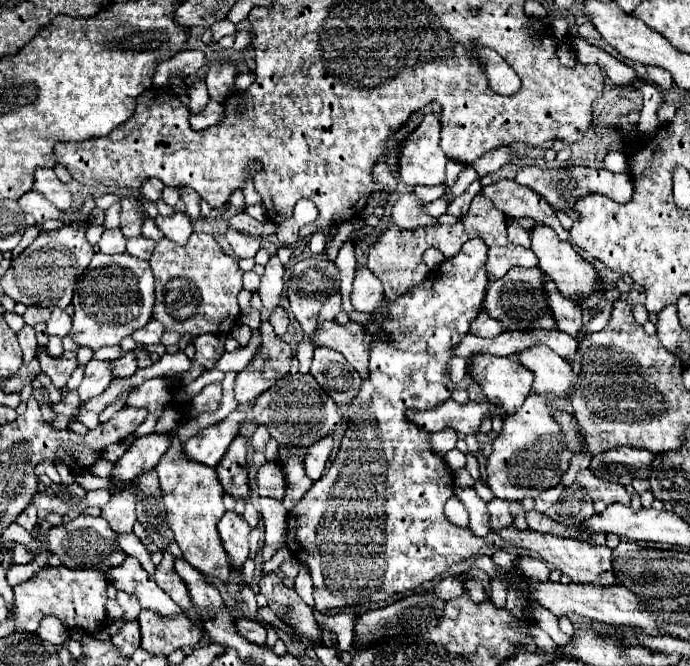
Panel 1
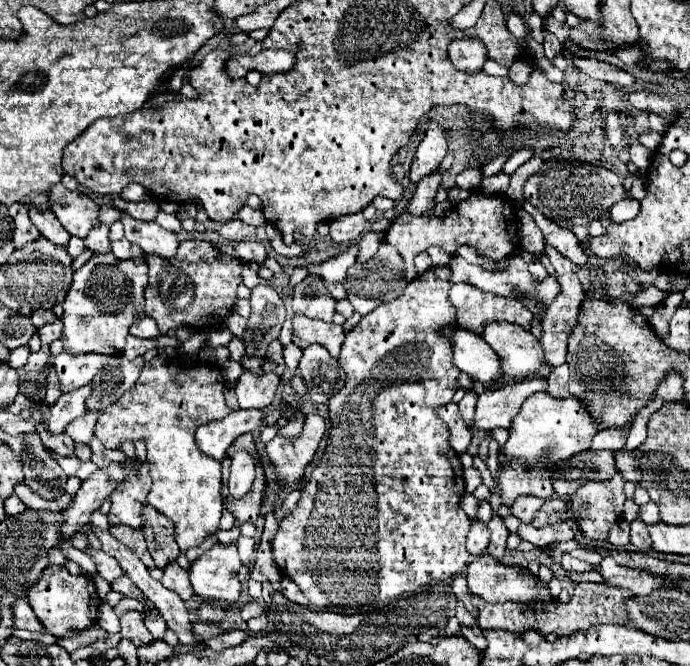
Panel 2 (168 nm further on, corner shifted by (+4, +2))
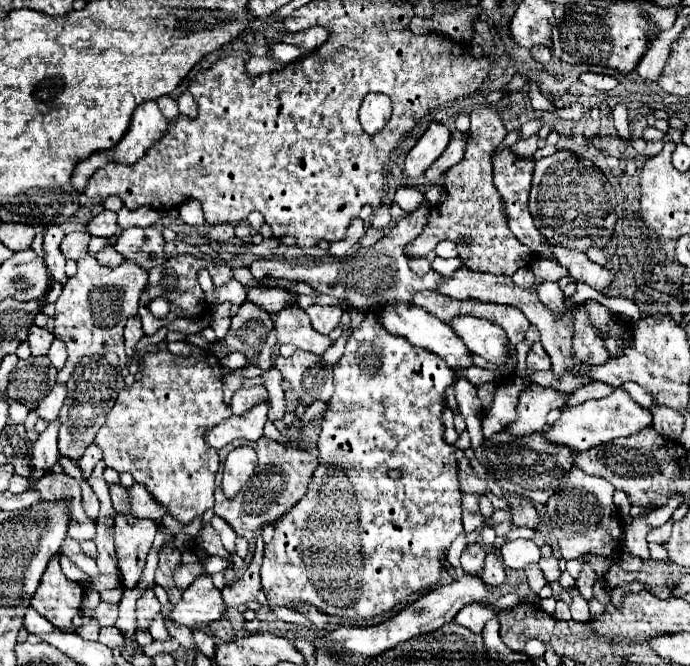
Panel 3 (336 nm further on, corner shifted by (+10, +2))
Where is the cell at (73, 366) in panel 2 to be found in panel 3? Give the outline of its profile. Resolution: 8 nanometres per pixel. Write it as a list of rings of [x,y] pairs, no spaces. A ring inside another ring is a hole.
[[[54,384],[54,388],[50,390],[50,394],[36,406],[36,410],[38,410],[38,414],[40,414],[40,418],[42,420],[46,420],[46,422],[52,422],[52,420],[56,420],[58,418],[58,412],[60,412],[60,408],[62,408],[62,404],[64,404],[64,398],[66,398],[66,386],[64,384]]]

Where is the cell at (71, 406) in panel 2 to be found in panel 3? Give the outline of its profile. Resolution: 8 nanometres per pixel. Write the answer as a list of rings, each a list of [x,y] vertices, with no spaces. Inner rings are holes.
[[[60,420],[50,422],[48,428],[44,432],[40,432],[34,450],[32,450],[32,482],[36,482],[38,478],[42,478],[42,474],[52,468],[58,460],[58,448],[56,448],[56,440],[58,440],[58,428],[60,428]]]

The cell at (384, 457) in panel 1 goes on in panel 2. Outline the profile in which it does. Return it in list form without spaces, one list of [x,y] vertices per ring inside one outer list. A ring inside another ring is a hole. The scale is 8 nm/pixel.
[[[448,266],[430,268],[428,272],[414,278],[406,286],[402,298],[396,298],[394,302],[384,302],[382,306],[378,306],[376,310],[366,314],[360,320],[360,324],[352,332],[346,334],[346,340],[342,344],[342,352],[338,356],[338,362],[340,362],[342,370],[346,372],[346,384],[328,402],[330,404],[328,446],[326,446],[322,458],[318,460],[316,468],[312,470],[310,482],[304,486],[296,508],[292,510],[292,514],[288,518],[284,518],[284,522],[278,528],[276,538],[272,542],[274,562],[278,564],[280,572],[286,574],[302,590],[302,594],[310,600],[310,606],[320,606],[320,608],[372,606],[372,604],[378,604],[384,600],[398,598],[402,594],[410,594],[420,586],[452,578],[452,576],[464,572],[464,568],[470,564],[470,554],[466,550],[466,534],[470,530],[470,518],[466,516],[466,512],[460,512],[460,498],[466,492],[464,480],[462,480],[462,464],[460,464],[458,454],[452,450],[452,446],[448,442],[448,438],[450,438],[448,426],[434,412],[438,406],[446,406],[452,402],[452,396],[458,390],[458,376],[460,376],[460,370],[452,364],[450,342],[446,342],[446,338],[442,338],[442,334],[438,334],[438,330],[442,326],[454,324],[454,306],[450,306],[450,300],[448,300],[448,290],[450,290],[448,276],[450,276]]]

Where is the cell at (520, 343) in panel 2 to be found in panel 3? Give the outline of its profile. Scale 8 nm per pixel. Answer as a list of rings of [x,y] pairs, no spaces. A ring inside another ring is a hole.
[[[458,316],[450,326],[464,340],[470,352],[486,358],[494,366],[502,366],[510,360],[510,342],[504,338],[502,326],[474,316]]]

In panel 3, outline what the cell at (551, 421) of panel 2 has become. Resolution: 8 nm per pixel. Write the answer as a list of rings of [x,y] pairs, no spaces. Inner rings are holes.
[[[618,388],[606,398],[586,400],[578,406],[562,410],[558,424],[552,424],[548,430],[542,432],[542,436],[550,444],[564,444],[564,446],[570,446],[570,448],[582,452],[582,450],[588,450],[592,446],[612,442],[614,438],[620,438],[620,436],[632,436],[650,424],[652,424],[650,412],[646,408],[642,408],[640,404],[636,404],[628,396],[628,392]]]

